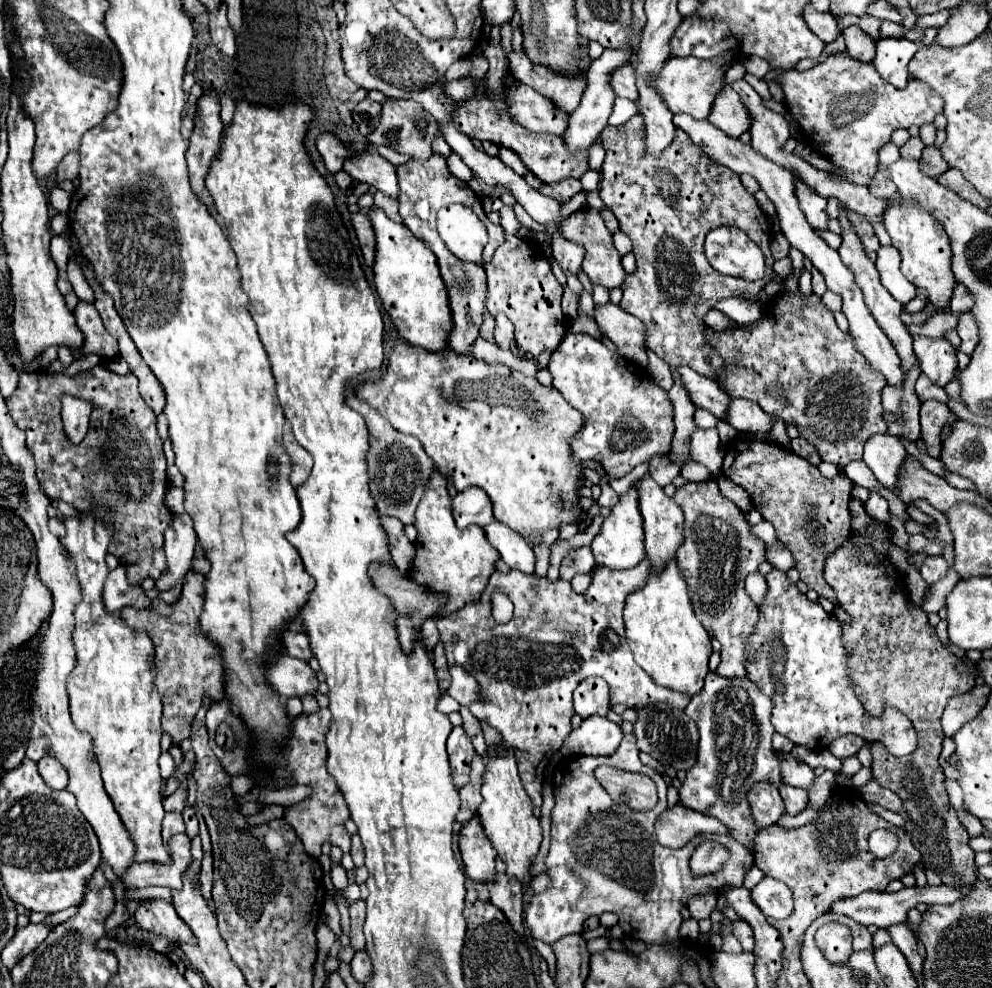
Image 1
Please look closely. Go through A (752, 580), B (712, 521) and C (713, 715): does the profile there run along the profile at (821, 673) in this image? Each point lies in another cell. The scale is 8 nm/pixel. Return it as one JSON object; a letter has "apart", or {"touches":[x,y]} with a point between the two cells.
{"A":{"touches":[766,590]},"B":{"touches":[745,643]},"C":{"touches":[765,696]}}

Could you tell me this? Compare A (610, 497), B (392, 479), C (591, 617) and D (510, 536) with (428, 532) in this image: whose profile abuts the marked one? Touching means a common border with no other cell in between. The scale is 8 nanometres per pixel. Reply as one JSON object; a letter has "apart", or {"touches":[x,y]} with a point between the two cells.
{"A":"apart","B":{"touches":[422,497]},"C":{"touches":[470,602]},"D":{"touches":[490,543]}}

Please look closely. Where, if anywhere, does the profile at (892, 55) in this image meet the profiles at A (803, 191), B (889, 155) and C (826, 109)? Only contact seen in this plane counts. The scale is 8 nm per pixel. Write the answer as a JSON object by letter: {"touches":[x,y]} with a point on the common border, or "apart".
{"A":"apart","B":"apart","C":{"touches":[889,81]}}

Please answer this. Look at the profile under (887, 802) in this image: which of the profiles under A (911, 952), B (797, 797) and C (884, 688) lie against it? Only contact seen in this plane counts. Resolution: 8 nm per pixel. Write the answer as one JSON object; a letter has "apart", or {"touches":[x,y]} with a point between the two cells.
{"A":"apart","B":"apart","C":{"touches":[892,791]}}

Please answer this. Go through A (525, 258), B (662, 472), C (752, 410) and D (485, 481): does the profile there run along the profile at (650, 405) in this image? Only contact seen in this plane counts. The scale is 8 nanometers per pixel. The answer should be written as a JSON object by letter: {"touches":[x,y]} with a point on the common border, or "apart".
{"A":{"touches":[560,342]},"B":{"touches":[658,453]},"C":"apart","D":{"touches":[579,427]}}

